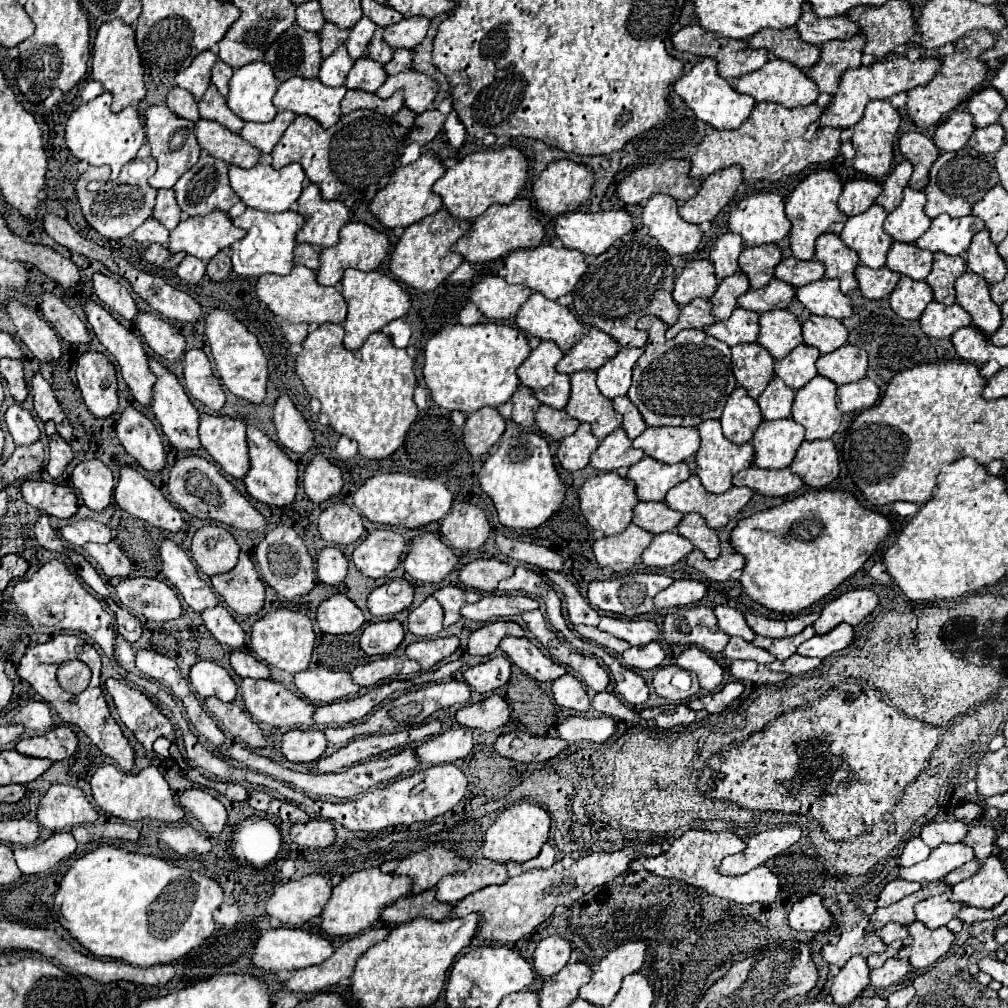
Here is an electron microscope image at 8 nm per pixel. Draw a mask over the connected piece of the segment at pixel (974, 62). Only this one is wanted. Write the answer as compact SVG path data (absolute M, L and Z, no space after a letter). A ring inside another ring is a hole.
M974 30L974 32L966 32L966 36L962 36L962 40L954 42L954 52L948 56L942 56L942 66L940 70L934 74L934 78L924 86L918 86L914 90L908 92L908 100L906 100L906 112L910 116L910 120L918 126L918 128L928 128L938 124L948 112L952 112L966 96L970 96L986 78L986 66L984 62L978 60L978 56L994 46L994 34L988 30Z

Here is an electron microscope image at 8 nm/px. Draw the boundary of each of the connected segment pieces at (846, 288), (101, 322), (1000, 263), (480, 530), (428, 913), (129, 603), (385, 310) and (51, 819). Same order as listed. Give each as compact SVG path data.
M822 234L816 240L816 260L824 264L826 278L838 278L840 290L850 294L858 288L854 278L854 268L858 266L858 254L842 244L840 236L836 234Z
M86 302L84 304L84 310L88 314L88 322L94 330L94 334L98 336L98 340L102 342L102 346L106 346L106 350L116 358L118 366L120 366L120 372L122 372L122 378L124 382L128 384L132 396L142 404L142 406L150 406L152 404L152 388L156 384L156 376L150 372L148 368L148 356L142 348L142 342L136 338L136 334L128 328L124 328L120 322L116 322L110 312L106 312L102 306L94 304L94 302Z
M986 228L980 230L970 242L970 248L966 250L966 266L970 272L982 276L988 284L998 282L1006 276L1006 262L998 256Z
M460 502L442 520L440 532L448 540L450 548L474 550L486 542L490 526L482 508L472 506L470 502Z
M426 890L422 894L404 896L404 898L396 900L392 906L382 910L380 920L390 924L390 926L410 922L410 920L414 920L418 916L442 922L442 920L446 920L450 916L450 910L452 910L452 904L438 902L434 898L434 890Z
M124 578L116 586L116 594L124 610L146 620L166 622L182 614L176 592L160 580L152 578Z
M346 270L340 280L342 296L348 304L348 316L344 320L344 342L348 350L358 350L362 342L372 334L378 332L388 322L402 318L410 308L410 294L400 288L396 280L382 272L358 272L358 270Z
M54 784L38 804L38 824L52 832L64 832L72 826L92 824L96 820L98 810L76 786Z

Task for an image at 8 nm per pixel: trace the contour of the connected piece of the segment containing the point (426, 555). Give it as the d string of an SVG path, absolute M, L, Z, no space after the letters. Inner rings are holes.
M424 534L412 540L410 552L404 560L406 572L420 582L438 584L442 582L450 572L458 570L460 558L440 542L436 534Z

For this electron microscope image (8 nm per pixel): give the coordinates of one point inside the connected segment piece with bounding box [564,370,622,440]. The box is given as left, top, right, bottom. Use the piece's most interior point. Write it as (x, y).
(586, 404)

